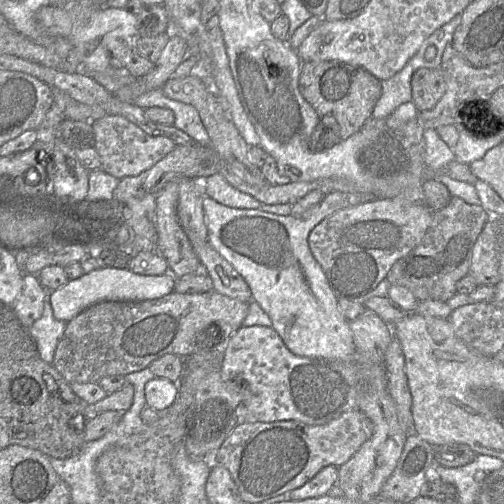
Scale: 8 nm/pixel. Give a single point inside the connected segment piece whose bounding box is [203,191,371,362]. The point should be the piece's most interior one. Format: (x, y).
(271, 252)

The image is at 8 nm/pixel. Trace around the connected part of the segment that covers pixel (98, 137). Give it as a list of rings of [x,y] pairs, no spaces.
[[[120,115],[95,117],[92,121],[94,148],[103,171],[122,179],[141,174],[162,160],[174,148],[175,142],[164,136],[150,136],[134,123]]]

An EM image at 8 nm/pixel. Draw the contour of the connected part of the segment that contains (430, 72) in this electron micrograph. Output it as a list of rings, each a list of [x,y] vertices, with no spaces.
[[[419,68],[411,78],[412,100],[418,112],[432,109],[446,91],[443,72],[440,69]]]

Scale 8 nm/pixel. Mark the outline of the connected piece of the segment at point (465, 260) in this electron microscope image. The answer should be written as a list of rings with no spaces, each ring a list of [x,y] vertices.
[[[452,196],[445,207],[432,213],[431,223],[421,242],[393,264],[386,279],[391,285],[410,290],[418,301],[448,301],[457,293],[457,282],[469,274],[473,247],[488,219],[489,213],[481,204],[470,205]]]

